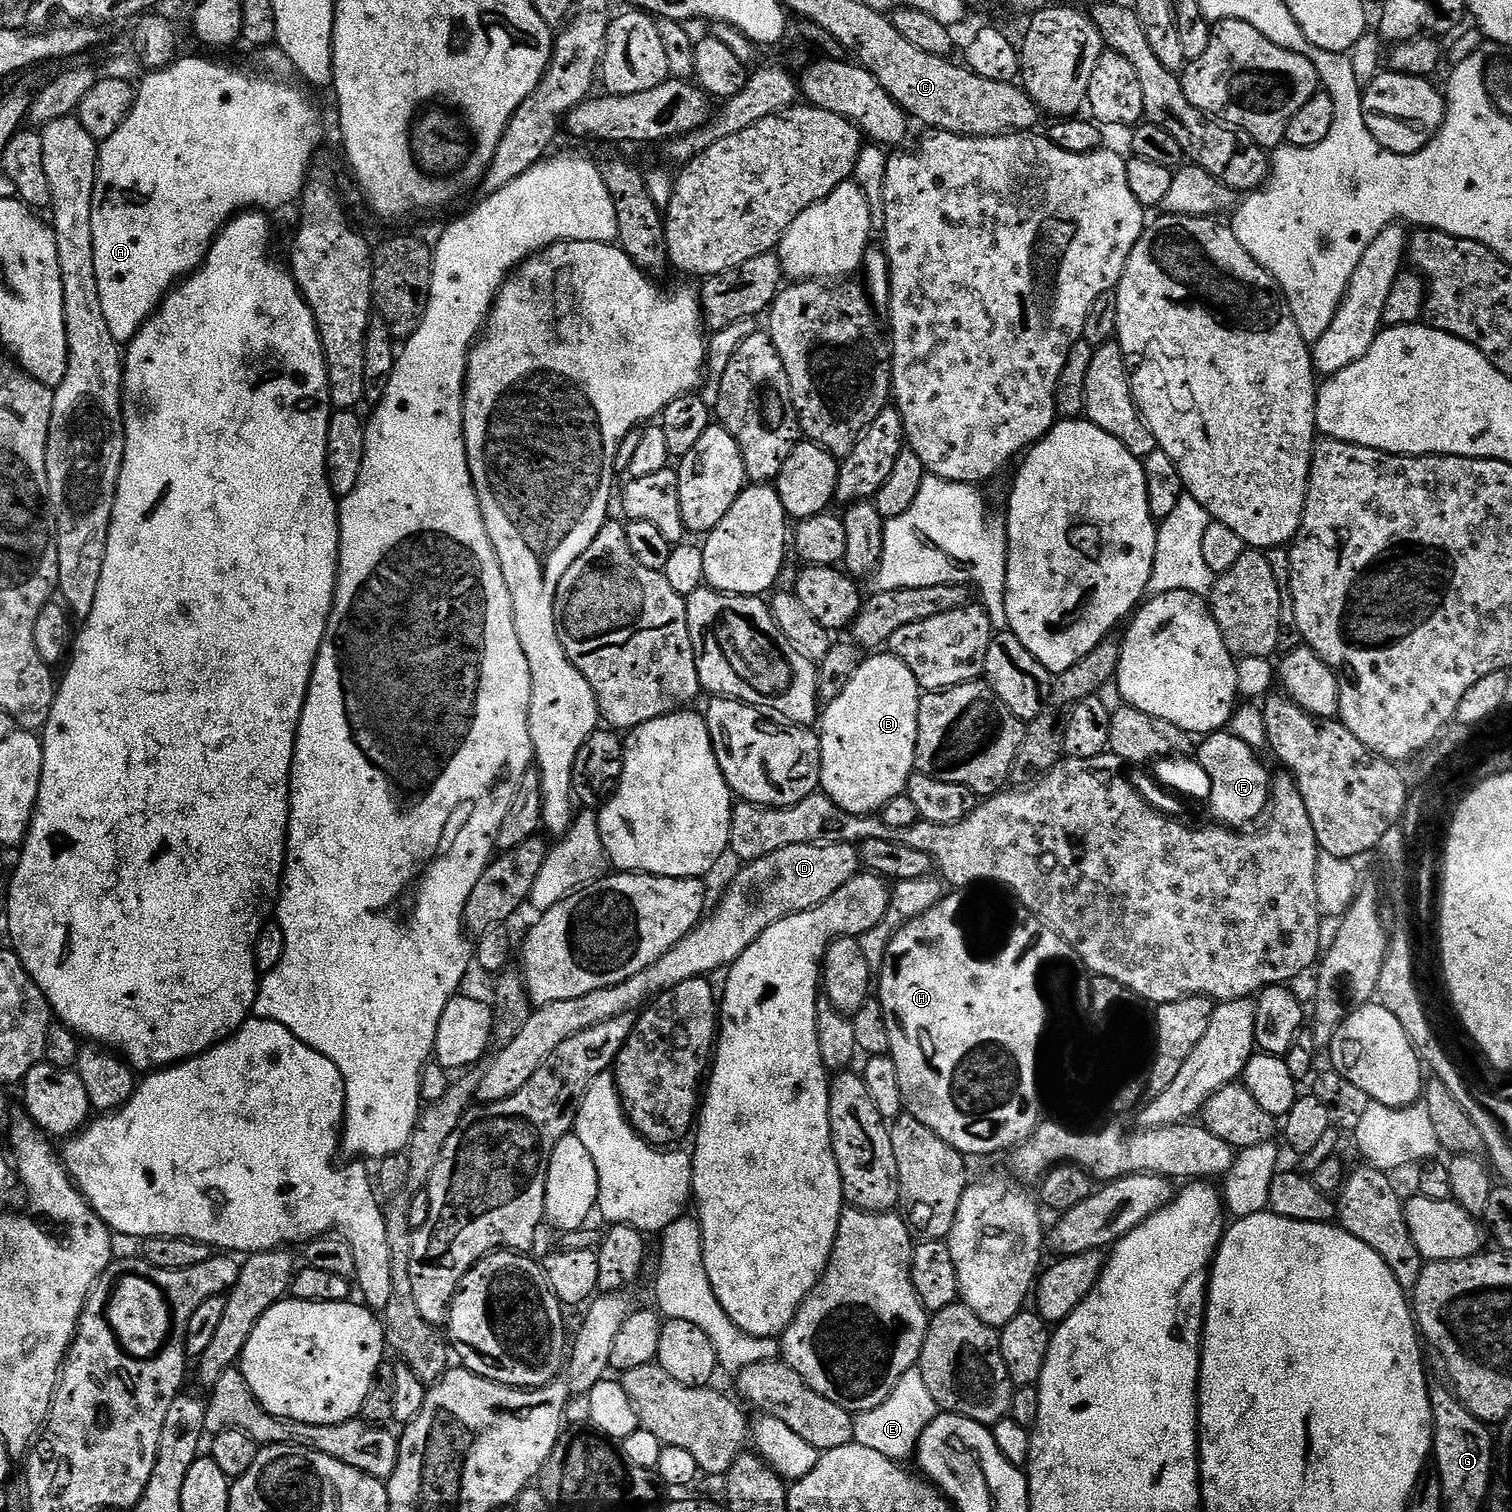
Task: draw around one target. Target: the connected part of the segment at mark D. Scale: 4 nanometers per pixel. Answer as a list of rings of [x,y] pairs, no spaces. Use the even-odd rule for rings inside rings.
[[[803,844],[786,846],[766,858],[745,863],[741,868],[744,869],[733,878],[716,913],[701,919],[689,936],[682,938],[649,968],[634,974],[634,978],[626,978],[626,982],[582,994],[582,998],[539,1005],[530,1022],[522,1026],[518,1038],[514,1038],[510,1046],[499,1049],[492,1065],[483,1071],[476,1100],[491,1102],[513,1096],[534,1078],[536,1071],[566,1038],[574,1038],[574,1034],[582,1034],[582,1030],[590,1030],[602,1022],[635,1013],[661,992],[668,992],[682,982],[707,977],[707,972],[716,972],[719,968],[727,969],[760,935],[770,930],[774,922],[826,902],[830,894],[842,890],[850,878],[858,875],[862,865],[859,851],[853,845]]]

